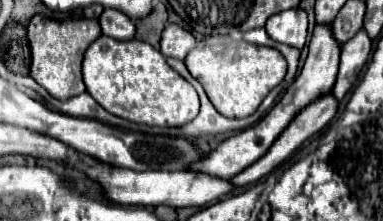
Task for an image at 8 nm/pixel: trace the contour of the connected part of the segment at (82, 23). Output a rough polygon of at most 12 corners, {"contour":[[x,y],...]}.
{"contour":[[33,16],[31,78],[53,98],[85,92],[97,20]]}

